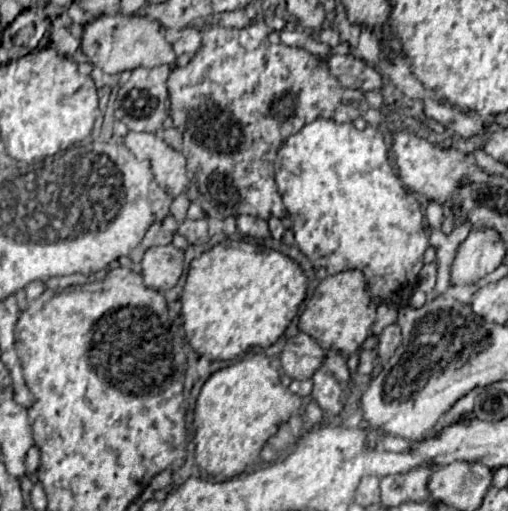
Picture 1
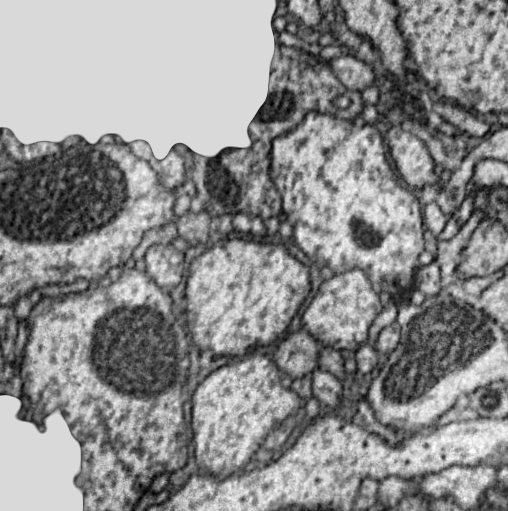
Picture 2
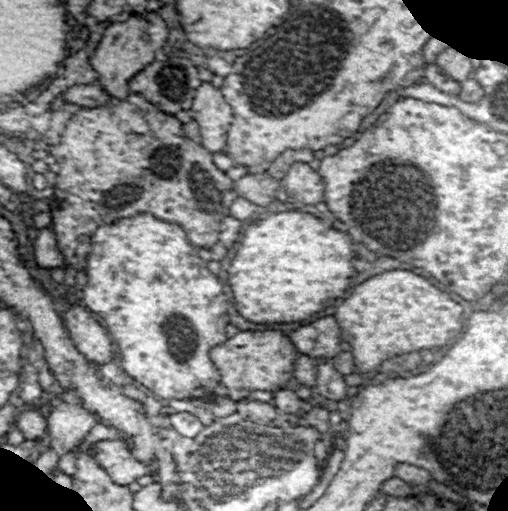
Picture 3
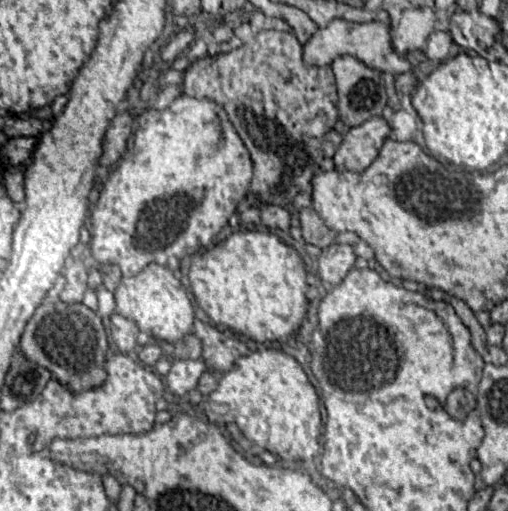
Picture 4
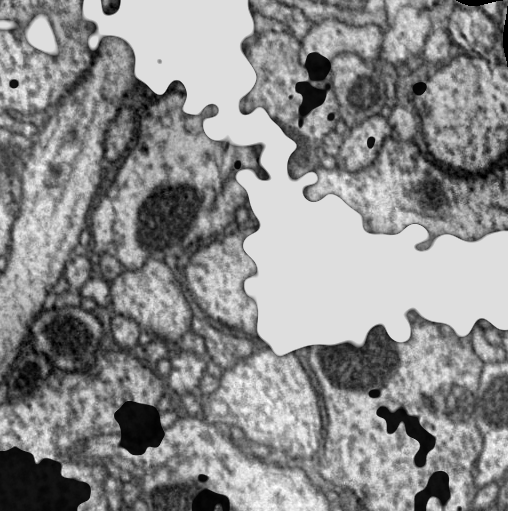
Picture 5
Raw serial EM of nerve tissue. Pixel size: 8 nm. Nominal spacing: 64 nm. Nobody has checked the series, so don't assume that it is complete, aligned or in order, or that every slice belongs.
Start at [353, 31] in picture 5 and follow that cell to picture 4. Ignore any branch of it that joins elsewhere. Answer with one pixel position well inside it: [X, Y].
[371, 42]

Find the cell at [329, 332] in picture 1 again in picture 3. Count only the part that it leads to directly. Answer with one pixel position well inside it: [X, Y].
[251, 361]

